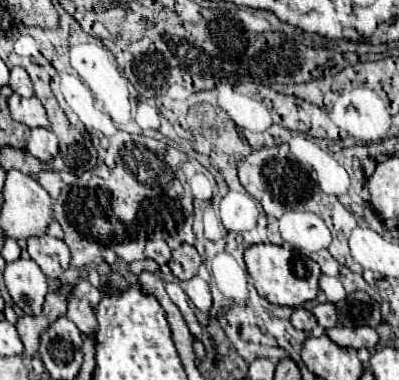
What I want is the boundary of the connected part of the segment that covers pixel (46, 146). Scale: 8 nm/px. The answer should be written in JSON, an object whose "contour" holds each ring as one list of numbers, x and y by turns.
{"contour":[[34,128,28,140,28,148,26,148,32,156,36,156,42,162,52,160,58,154,58,140,54,136,52,130,48,128]]}

